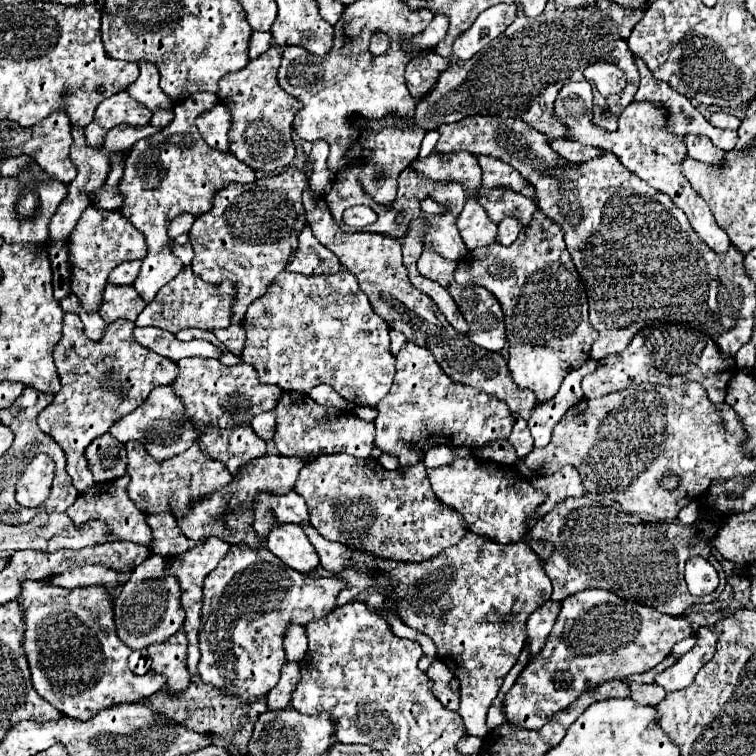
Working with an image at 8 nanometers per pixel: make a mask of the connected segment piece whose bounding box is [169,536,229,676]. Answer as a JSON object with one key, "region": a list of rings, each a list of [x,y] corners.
{"region":[[[207,538],[203,542],[199,542],[199,546],[187,550],[183,556],[173,556],[169,558],[171,562],[171,568],[169,572],[177,576],[177,580],[181,582],[181,604],[183,604],[183,610],[187,614],[185,618],[185,624],[183,624],[183,630],[187,632],[187,640],[189,640],[189,672],[195,676],[197,674],[197,664],[199,664],[199,648],[197,648],[197,634],[199,634],[199,626],[201,626],[201,600],[203,600],[203,580],[205,576],[217,568],[217,564],[223,560],[223,556],[227,554],[229,550],[229,544],[225,544],[223,540],[217,540],[217,538]]]}

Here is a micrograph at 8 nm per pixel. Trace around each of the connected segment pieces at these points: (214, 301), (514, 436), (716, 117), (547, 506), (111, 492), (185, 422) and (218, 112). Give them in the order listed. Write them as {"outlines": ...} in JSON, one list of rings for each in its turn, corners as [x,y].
{"outlines":[[[[187,266],[175,280],[171,280],[163,288],[163,292],[165,292],[163,300],[157,294],[157,298],[151,304],[147,304],[145,310],[139,314],[135,326],[157,326],[177,334],[183,328],[213,330],[213,328],[227,328],[231,324],[231,304],[235,300],[233,282],[221,282],[221,284],[203,282]]],[[[513,414],[513,430],[511,430],[511,436],[509,436],[509,442],[515,446],[517,450],[517,456],[519,458],[525,458],[531,450],[533,450],[533,436],[529,434],[529,428],[527,428],[527,422]]],[[[715,112],[715,114],[711,114],[711,120],[709,120],[715,128],[729,128],[729,130],[737,130],[739,128],[739,124],[741,124],[741,120],[739,118],[735,118],[735,116],[731,116],[731,114],[725,114],[725,112]]],[[[563,466],[551,476],[537,476],[531,480],[535,488],[543,488],[549,492],[545,504],[539,508],[539,518],[545,516],[553,506],[563,502],[567,496],[585,496],[587,490],[581,484],[579,472],[573,466]]],[[[127,474],[113,480],[113,482],[95,484],[85,494],[77,496],[75,504],[67,510],[67,516],[71,516],[71,520],[77,522],[77,524],[85,524],[87,520],[93,520],[93,518],[105,520],[107,528],[109,528],[109,532],[115,540],[129,540],[129,542],[135,542],[135,544],[149,544],[151,542],[151,528],[145,524],[145,514],[129,500],[127,484],[129,484]]],[[[157,386],[135,412],[131,412],[123,420],[115,422],[109,432],[123,444],[127,444],[131,440],[141,442],[147,448],[149,456],[153,456],[153,460],[157,460],[157,462],[169,460],[169,458],[185,452],[189,448],[189,444],[193,444],[193,440],[199,438],[197,428],[193,428],[193,422],[189,420],[189,416],[185,416],[183,404],[181,404],[181,400],[177,400],[171,386]]],[[[217,104],[213,110],[207,110],[201,116],[197,116],[195,124],[199,134],[211,148],[215,150],[227,148],[227,132],[231,128],[231,116],[229,110],[223,108],[223,104]]]]}

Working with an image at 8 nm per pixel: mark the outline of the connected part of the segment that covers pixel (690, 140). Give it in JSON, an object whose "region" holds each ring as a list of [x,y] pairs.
{"region":[[[685,136],[685,144],[689,150],[689,158],[709,164],[709,166],[725,166],[725,152],[717,148],[707,136]]]}

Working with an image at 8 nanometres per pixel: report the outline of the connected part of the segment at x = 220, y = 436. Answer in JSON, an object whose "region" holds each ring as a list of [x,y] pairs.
{"region":[[[251,424],[229,428],[225,432],[205,428],[205,434],[201,436],[201,452],[211,460],[223,462],[231,474],[237,474],[243,464],[267,454],[267,444],[253,432]]]}

